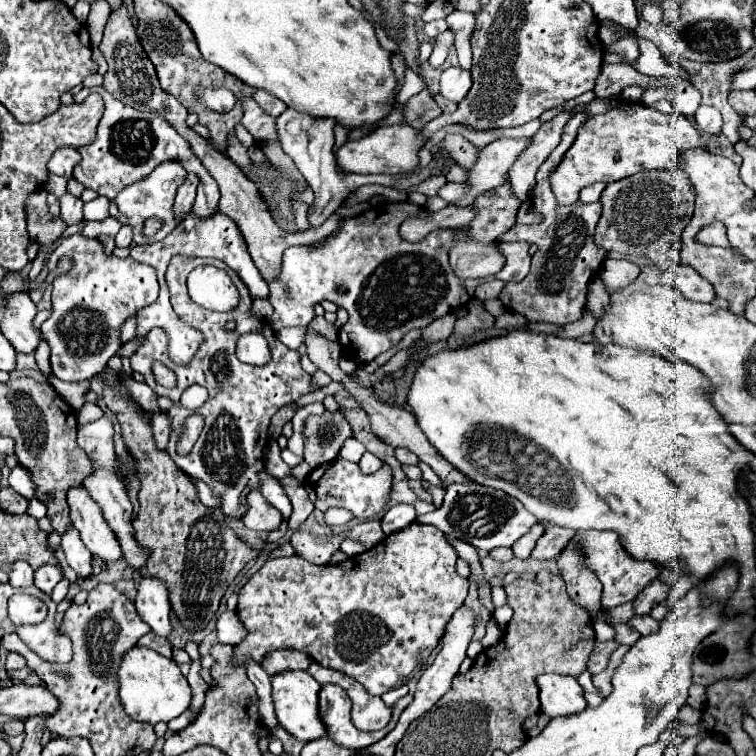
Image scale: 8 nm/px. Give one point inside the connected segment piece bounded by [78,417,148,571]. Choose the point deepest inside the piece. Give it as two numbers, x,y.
95,438

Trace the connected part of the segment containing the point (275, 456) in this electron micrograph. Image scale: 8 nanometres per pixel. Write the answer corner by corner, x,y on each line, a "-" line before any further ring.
270,439
268,447
264,449
264,467
266,467
274,477
280,477
280,479
290,477
292,467
288,467
288,465
282,461
282,457
280,457
280,447
278,447
276,439

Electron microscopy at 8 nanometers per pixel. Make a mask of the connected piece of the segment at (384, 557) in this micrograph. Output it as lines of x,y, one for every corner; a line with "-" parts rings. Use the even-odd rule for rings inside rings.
416,521
398,533
388,535
372,549
348,557
338,565
316,565
298,555
270,559
238,591
236,611
248,633
240,647
234,645
232,665
246,667
248,659
254,659
260,665
262,659
276,649
298,649
308,653
320,665
354,677
368,689
368,693
382,695
406,681
418,665
422,651
438,645
446,621
464,603
468,579
456,573
456,561
458,553
448,537
434,525

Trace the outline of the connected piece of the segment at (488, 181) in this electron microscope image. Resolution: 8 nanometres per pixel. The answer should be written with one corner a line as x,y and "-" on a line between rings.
520,137
520,139
496,139
490,145
486,145
478,153
476,165
470,169
470,193
458,203
458,205
468,205
474,201
476,195
480,195
486,189
494,189
498,185
504,185
510,175
510,167
514,161
522,155
522,151
530,145
532,137

